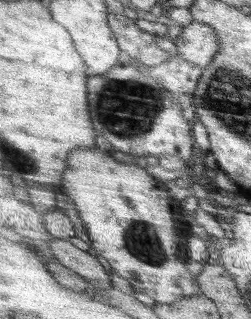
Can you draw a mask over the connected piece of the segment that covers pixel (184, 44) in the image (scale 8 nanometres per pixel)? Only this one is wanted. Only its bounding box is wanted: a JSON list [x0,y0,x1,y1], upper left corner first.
[174,23,219,69]

